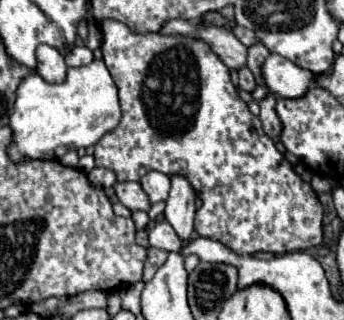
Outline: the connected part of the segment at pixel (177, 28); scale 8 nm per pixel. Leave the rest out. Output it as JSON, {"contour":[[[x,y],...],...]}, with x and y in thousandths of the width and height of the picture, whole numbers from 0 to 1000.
{"contour":[[[491,63],[468,88],[468,106],[538,106],[596,125],[672,219],[701,219],[718,200],[718,144],[654,88],[596,88],[584,69],[549,75],[538,63]]]}

